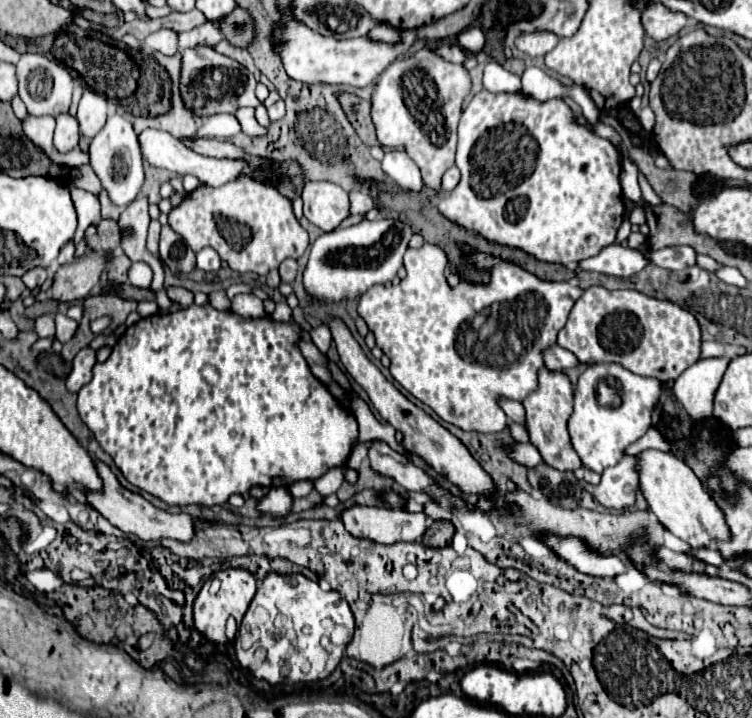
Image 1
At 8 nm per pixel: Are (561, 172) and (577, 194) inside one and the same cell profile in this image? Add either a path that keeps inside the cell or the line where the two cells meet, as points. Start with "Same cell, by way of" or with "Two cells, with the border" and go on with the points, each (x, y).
Same cell, by way of (568, 182)

